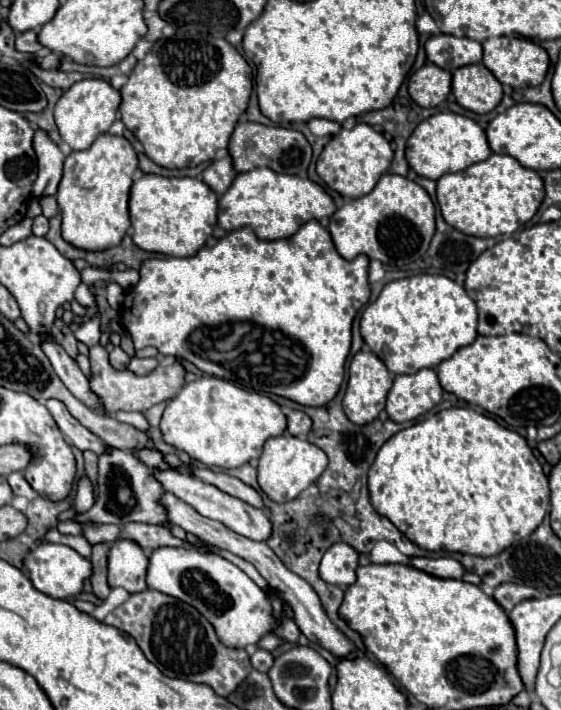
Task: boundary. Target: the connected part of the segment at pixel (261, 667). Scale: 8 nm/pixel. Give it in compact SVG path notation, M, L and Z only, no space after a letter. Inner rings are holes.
M257 648L255 654L251 656L251 664L253 664L255 670L259 670L259 672L267 672L267 670L273 666L273 656L271 656L271 652Z

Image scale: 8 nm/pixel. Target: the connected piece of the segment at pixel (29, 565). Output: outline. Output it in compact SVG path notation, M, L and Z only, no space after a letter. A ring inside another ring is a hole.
M41 542L37 548L27 552L27 556L23 558L23 564L29 574L29 580L37 590L41 590L43 594L49 594L51 598L61 598L61 600L75 598L83 590L83 580L91 576L91 562L79 556L73 548L63 544Z

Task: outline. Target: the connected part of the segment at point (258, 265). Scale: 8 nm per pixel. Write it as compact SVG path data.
M317 220L305 222L291 238L273 240L273 242L261 240L251 228L245 226L245 228L233 230L227 236L223 236L213 248L209 248L209 246L201 248L191 258L145 260L139 270L141 280L125 296L125 302L121 308L121 318L123 318L123 326L131 334L137 350L145 348L145 346L155 346L161 354L185 358L185 360L193 362L199 370L203 370L211 376L229 380L235 386L249 388L249 390L255 390L261 394L279 394L279 396L285 396L303 406L325 406L327 402L331 402L335 398L335 394L341 388L341 382L345 376L345 362L347 362L349 348L351 348L351 324L353 324L353 318L357 316L357 312L361 310L361 306L367 304L367 300L369 300L367 268L369 268L369 258L365 254L359 254L355 260L341 258L339 252L335 250L331 234Z

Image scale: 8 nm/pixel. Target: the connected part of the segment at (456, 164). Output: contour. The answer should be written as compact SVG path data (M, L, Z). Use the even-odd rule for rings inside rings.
M439 112L431 118L423 120L407 140L407 162L409 166L425 178L437 180L443 174L465 170L467 166L489 158L491 148L485 138L485 130L471 118L453 114L453 112Z

